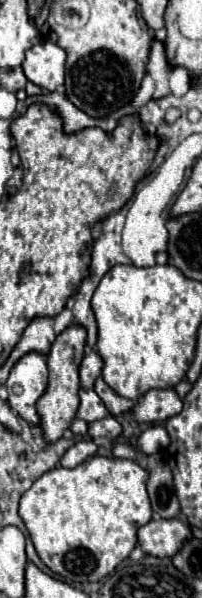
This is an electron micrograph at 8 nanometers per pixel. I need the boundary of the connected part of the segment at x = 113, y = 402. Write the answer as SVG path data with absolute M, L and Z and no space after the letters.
M97 378L97 382L95 382L95 392L99 394L99 398L105 402L107 410L109 410L113 416L119 416L119 414L123 414L123 412L129 412L129 410L133 410L133 406L137 404L135 400L127 400L127 398L121 398L119 394L115 394L115 392L103 382L103 378Z

